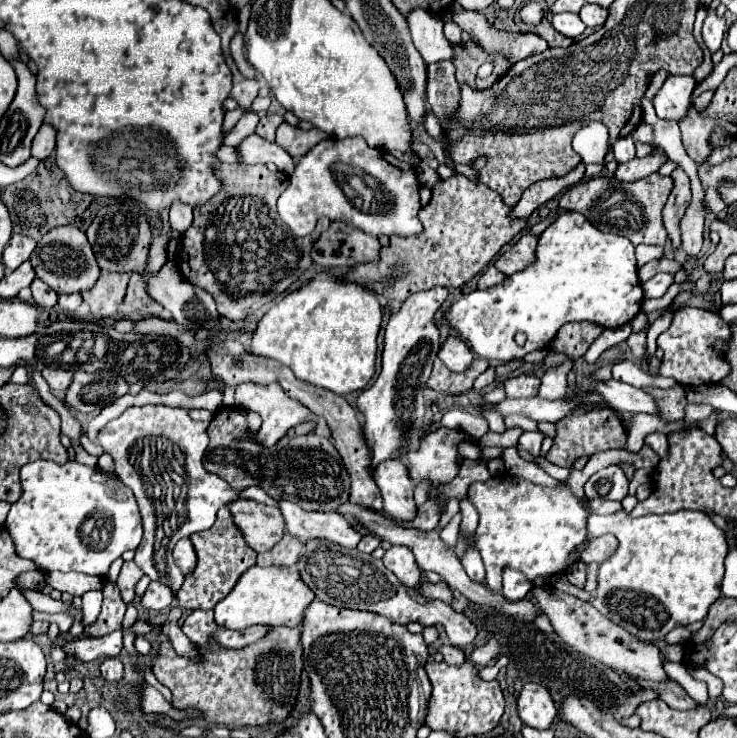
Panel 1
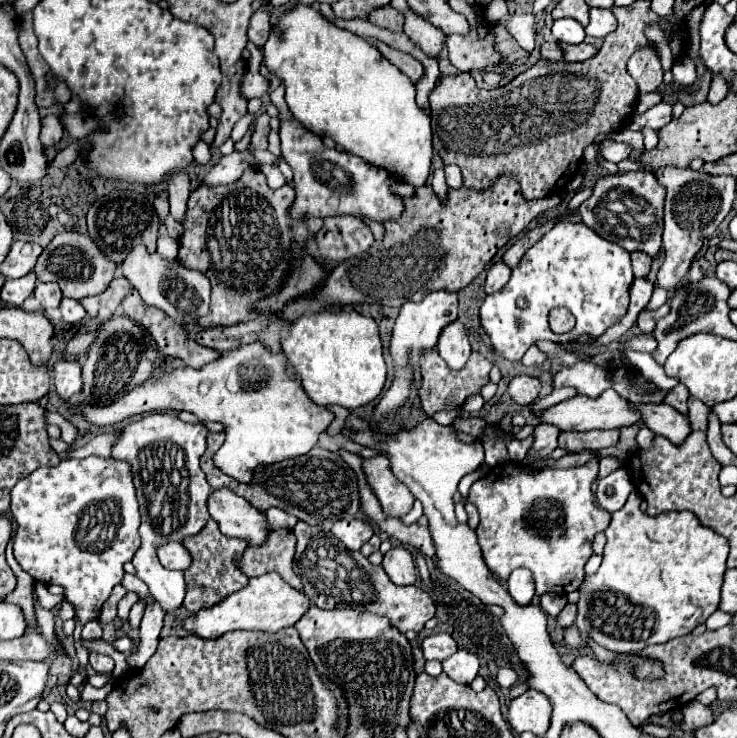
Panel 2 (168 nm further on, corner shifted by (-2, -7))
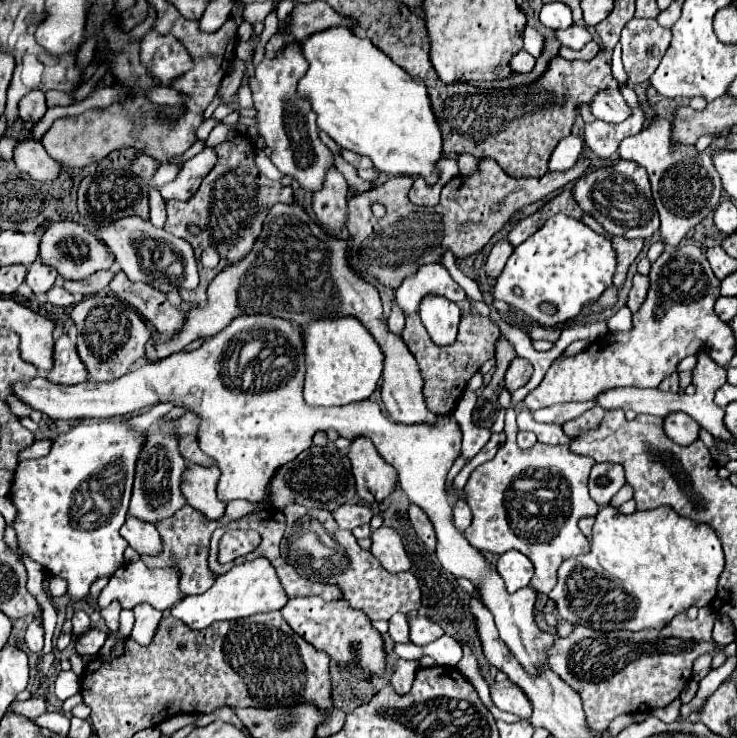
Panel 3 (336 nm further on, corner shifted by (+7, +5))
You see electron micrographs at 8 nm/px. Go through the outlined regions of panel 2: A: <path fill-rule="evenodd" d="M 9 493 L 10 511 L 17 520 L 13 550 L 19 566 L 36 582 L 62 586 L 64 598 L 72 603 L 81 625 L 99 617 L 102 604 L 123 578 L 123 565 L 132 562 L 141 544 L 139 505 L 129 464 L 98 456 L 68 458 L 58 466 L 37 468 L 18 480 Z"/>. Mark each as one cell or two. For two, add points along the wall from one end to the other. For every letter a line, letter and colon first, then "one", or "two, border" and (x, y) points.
A: one

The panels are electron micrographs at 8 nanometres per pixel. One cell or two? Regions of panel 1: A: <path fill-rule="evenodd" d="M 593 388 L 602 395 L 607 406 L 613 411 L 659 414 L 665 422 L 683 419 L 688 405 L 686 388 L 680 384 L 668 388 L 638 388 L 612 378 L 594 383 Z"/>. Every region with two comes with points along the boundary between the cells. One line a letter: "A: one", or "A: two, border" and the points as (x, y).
A: two, border (643, 389), (654, 399), (659, 413)

